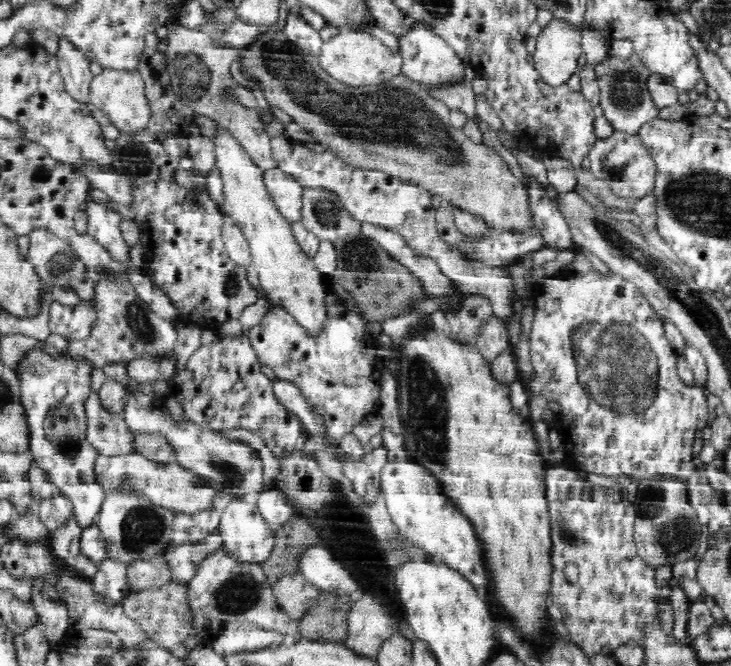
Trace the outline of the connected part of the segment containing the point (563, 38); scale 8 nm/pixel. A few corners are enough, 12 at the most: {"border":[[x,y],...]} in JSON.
{"border":[[552,18],[535,40],[533,63],[548,84],[576,69],[581,36]]}

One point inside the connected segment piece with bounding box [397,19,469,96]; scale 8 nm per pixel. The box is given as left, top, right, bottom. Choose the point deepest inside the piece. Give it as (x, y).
(428, 60)

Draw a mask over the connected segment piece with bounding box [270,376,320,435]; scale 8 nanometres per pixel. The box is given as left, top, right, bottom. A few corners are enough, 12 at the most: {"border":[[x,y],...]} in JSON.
{"border":[[278,376],[275,397],[303,422],[305,432],[319,431],[300,389]]}

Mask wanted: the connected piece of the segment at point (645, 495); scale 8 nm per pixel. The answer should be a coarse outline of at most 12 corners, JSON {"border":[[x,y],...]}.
{"border":[[681,480],[637,485],[634,543],[651,566],[696,556],[702,524]]}

